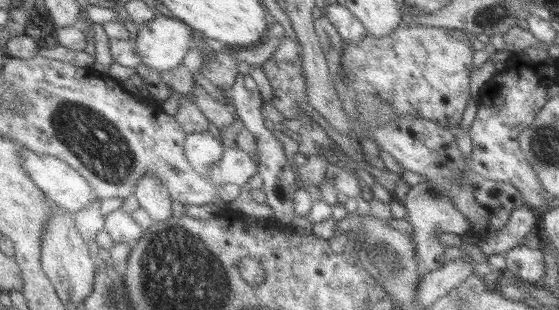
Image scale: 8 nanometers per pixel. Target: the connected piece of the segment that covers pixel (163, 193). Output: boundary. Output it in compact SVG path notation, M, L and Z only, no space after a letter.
M143 174L135 184L133 195L137 205L148 213L153 222L168 221L172 217L172 202L164 185L153 174Z

